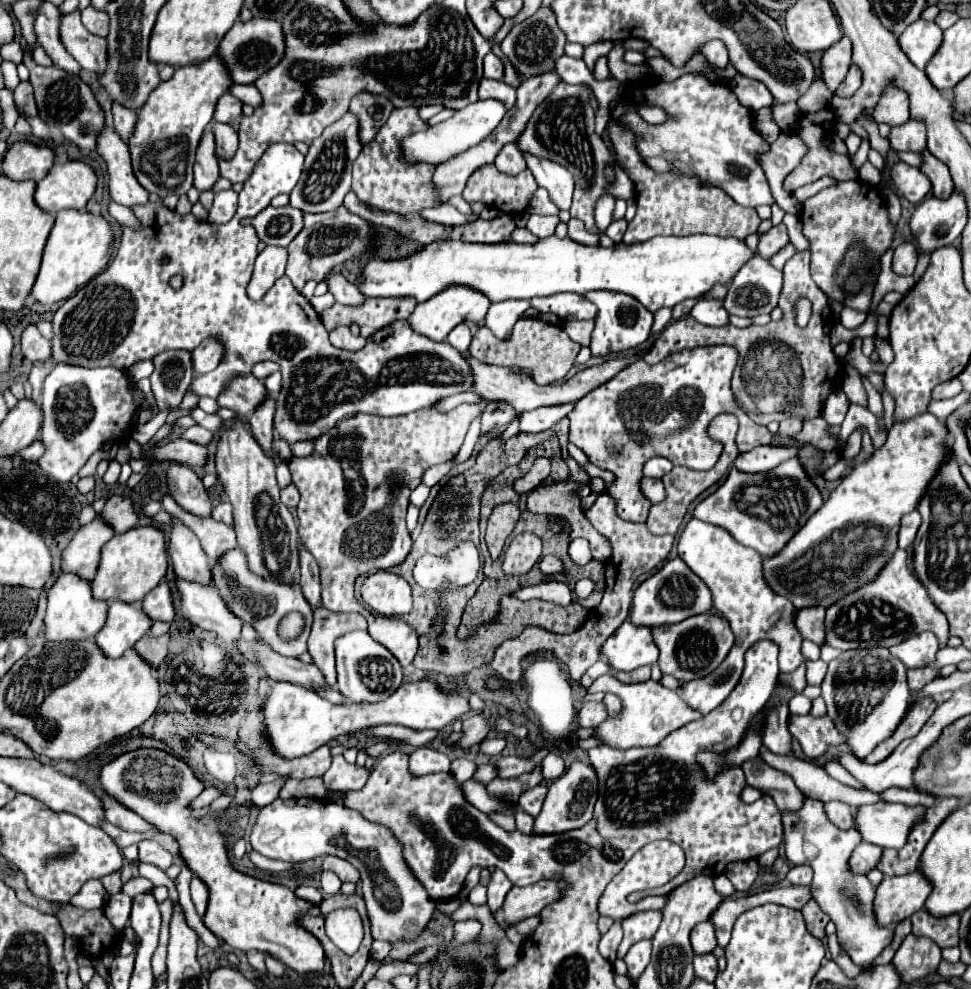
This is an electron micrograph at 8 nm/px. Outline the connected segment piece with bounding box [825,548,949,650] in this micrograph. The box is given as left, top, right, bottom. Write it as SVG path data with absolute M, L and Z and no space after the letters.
M897 548L889 558L889 564L881 568L881 574L869 582L869 586L861 586L841 602L835 602L827 608L825 618L825 644L835 646L839 650L853 648L877 648L877 646L895 646L897 642L907 640L913 634L923 630L933 630L941 640L941 646L947 644L949 624L941 610L931 602L923 584L913 576L907 566L907 552Z

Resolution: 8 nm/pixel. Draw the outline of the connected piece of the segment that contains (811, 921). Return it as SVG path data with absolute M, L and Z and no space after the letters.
M807 902L805 908L801 910L803 912L803 918L805 918L805 924L807 924L807 930L815 936L815 938L825 938L825 926L829 922L829 916L817 906L817 902Z

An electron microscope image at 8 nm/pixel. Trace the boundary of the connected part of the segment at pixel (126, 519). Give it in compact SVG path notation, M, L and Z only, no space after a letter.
M111 496L105 502L99 516L105 524L109 524L113 528L115 534L123 534L123 532L131 530L139 518L133 502L129 498L121 498L121 496Z

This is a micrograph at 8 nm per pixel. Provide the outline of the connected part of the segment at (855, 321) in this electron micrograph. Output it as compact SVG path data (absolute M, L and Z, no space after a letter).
M843 308L841 310L841 324L847 326L847 328L857 328L865 322L867 314L865 312L859 312L859 310L853 310L853 308Z

